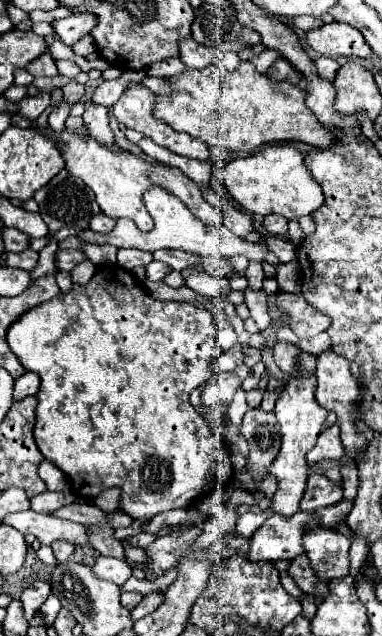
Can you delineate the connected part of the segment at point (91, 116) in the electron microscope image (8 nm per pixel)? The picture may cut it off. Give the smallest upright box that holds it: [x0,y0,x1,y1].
[83,101,117,149]

